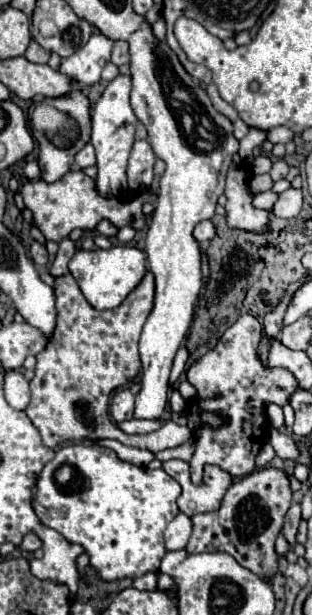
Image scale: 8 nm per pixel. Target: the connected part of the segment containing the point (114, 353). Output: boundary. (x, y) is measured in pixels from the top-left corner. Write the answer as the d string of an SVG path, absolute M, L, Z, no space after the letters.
M147 272L145 278L141 280L141 284L123 300L123 304L119 308L105 310L105 312L95 310L87 302L79 284L75 282L75 278L71 274L57 278L53 290L55 290L55 298L57 298L57 326L55 326L45 350L41 350L37 354L35 378L31 380L31 402L25 408L25 414L29 416L33 426L39 430L43 444L49 446L49 448L57 448L63 442L115 438L115 440L121 440L123 444L131 444L131 446L137 446L141 450L151 450L151 452L159 452L159 450L165 450L165 448L177 448L177 446L185 444L191 438L191 430L187 426L175 424L173 420L169 420L157 432L141 434L141 436L135 438L135 436L127 436L125 432L119 432L117 424L111 422L109 412L107 412L111 392L127 386L129 382L133 382L137 378L139 370L141 370L137 342L139 342L139 336L141 336L141 328L143 328L143 324L145 324L145 320L151 312L149 306L153 306L153 294L155 294L153 274Z

